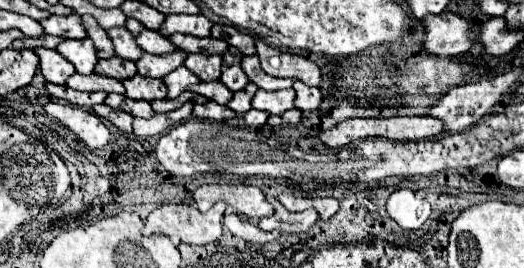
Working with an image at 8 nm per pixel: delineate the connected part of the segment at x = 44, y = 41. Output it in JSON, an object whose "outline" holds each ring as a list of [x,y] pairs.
{"outline":[[[41,35],[41,37],[35,37],[35,41],[33,39],[23,39],[25,41],[25,45],[23,47],[27,47],[27,45],[33,45],[33,47],[45,47],[45,49],[55,49],[63,39],[61,37],[53,37],[53,35]]]}

